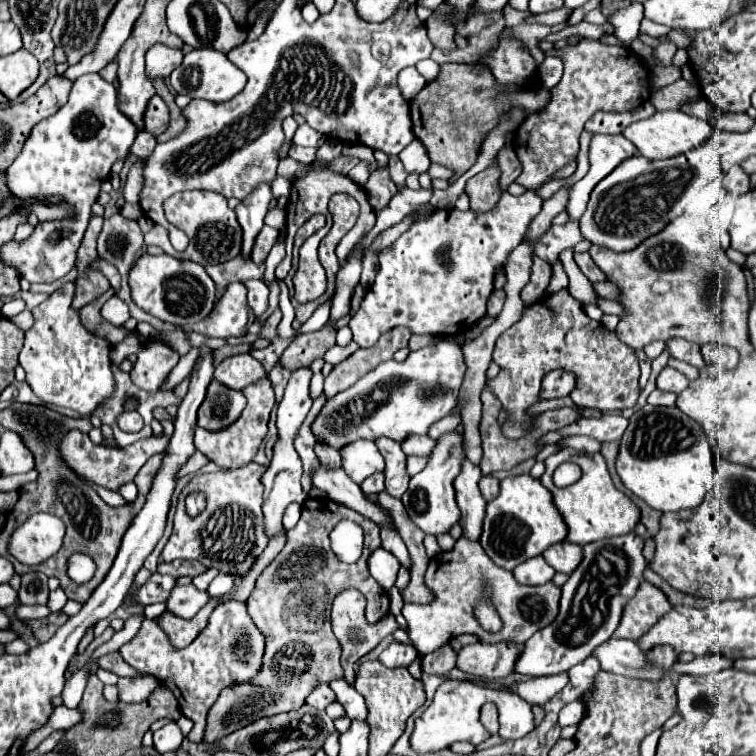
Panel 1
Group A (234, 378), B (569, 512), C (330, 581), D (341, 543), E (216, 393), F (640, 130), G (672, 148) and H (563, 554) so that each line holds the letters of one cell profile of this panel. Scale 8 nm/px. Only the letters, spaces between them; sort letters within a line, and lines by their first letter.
A
B
C
D
E
F G
H

